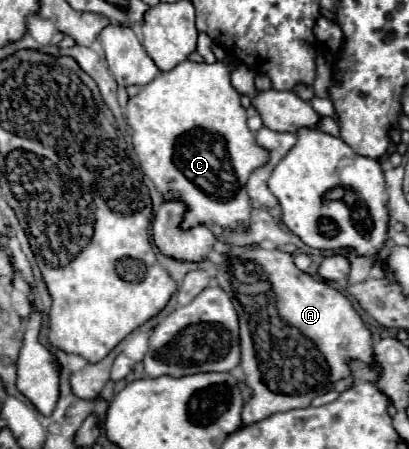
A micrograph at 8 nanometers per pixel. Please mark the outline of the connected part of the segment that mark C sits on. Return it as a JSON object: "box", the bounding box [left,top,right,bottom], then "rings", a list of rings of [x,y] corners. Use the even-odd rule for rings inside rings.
{"box":[127,60,267,228],"rings":[[[183,60],[179,66],[175,66],[175,70],[163,72],[159,78],[155,78],[147,86],[143,86],[139,90],[139,94],[135,94],[133,98],[129,98],[129,102],[127,102],[127,118],[129,118],[129,124],[133,128],[133,146],[135,146],[135,154],[137,154],[139,162],[141,162],[141,168],[153,180],[153,184],[157,186],[157,190],[163,194],[163,198],[179,198],[179,200],[185,202],[187,212],[185,212],[183,228],[191,228],[195,224],[217,224],[217,226],[223,226],[223,228],[227,228],[227,226],[229,228],[235,228],[239,224],[249,226],[251,198],[247,196],[245,184],[247,184],[249,174],[255,168],[259,168],[259,166],[263,166],[267,162],[267,152],[257,146],[251,130],[247,128],[247,112],[245,112],[245,108],[239,102],[239,92],[231,86],[229,74],[231,74],[231,66],[225,64],[225,62],[221,62],[221,60],[217,60],[215,64],[199,64],[199,62]]]}

